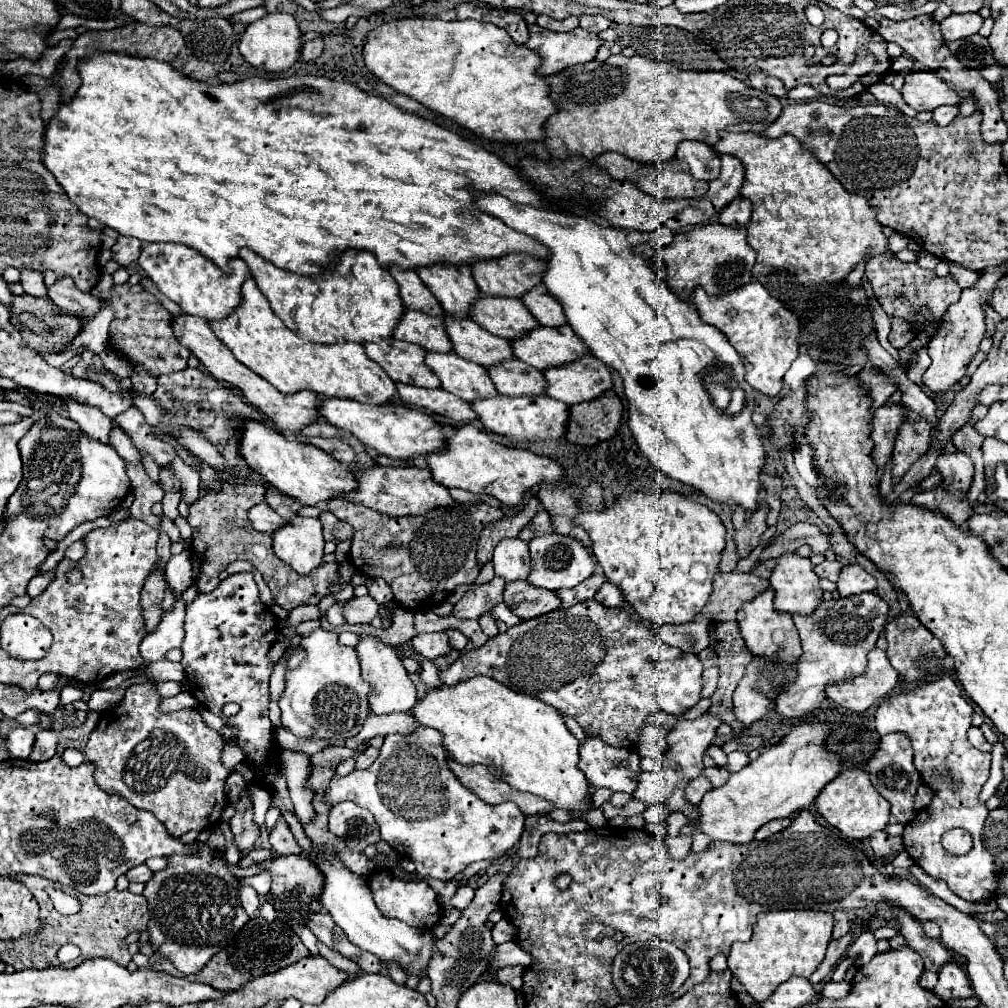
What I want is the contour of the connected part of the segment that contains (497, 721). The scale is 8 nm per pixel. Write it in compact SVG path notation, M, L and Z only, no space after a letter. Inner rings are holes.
M473 676L455 686L441 684L437 688L427 690L427 694L421 696L415 708L411 708L409 712L419 724L427 728L437 728L443 734L443 744L447 752L459 764L487 764L491 772L501 774L501 778L507 784L511 784L511 788L527 790L535 796L551 800L561 810L573 814L591 810L589 784L583 772L577 768L579 740L567 730L561 714L553 706L547 706L541 700L531 698L529 694L515 692L493 678Z

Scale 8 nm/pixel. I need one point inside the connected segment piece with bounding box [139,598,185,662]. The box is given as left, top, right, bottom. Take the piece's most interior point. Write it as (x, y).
(169, 634)

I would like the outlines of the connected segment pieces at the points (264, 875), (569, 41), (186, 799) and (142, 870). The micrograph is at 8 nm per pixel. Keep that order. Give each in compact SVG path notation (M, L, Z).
M259 872L255 876L235 876L239 880L239 884L249 884L253 886L261 896L269 894L269 888L271 888L271 874L269 872Z
M533 24L529 26L529 40L525 46L541 54L543 64L539 72L549 76L561 72L563 68L593 60L601 44L603 40L585 28L575 28L571 32L559 34Z
M155 682L131 684L117 706L101 712L97 728L87 740L85 758L95 764L93 776L101 790L123 796L139 810L151 810L167 832L177 838L189 830L201 832L213 828L221 820L221 812L227 806L223 784L231 772L221 764L223 738L203 724L199 712L195 708L161 712L161 700L163 696L159 694Z
M141 864L141 866L131 868L131 872L127 872L125 876L127 876L129 882L147 882L147 880L151 878L151 874L153 874L153 872L151 872L145 864Z

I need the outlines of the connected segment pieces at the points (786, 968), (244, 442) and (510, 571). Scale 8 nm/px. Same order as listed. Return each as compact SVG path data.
M777 910L777 912L763 912L759 914L759 920L755 922L753 936L749 942L735 942L731 946L731 952L727 956L731 974L743 984L747 994L751 994L759 1004L765 1002L779 984L783 984L791 976L803 976L809 978L815 968L825 958L825 948L831 940L833 930L833 916L819 910Z
M245 420L239 424L241 440L239 454L247 466L263 476L265 482L275 486L279 492L297 498L301 504L317 504L331 498L337 498L343 492L355 490L357 482L353 476L353 466L337 462L333 456L299 440L287 440L281 432L273 430L267 422Z
M505 538L497 544L493 554L495 574L511 580L523 580L529 574L529 546L521 538Z

